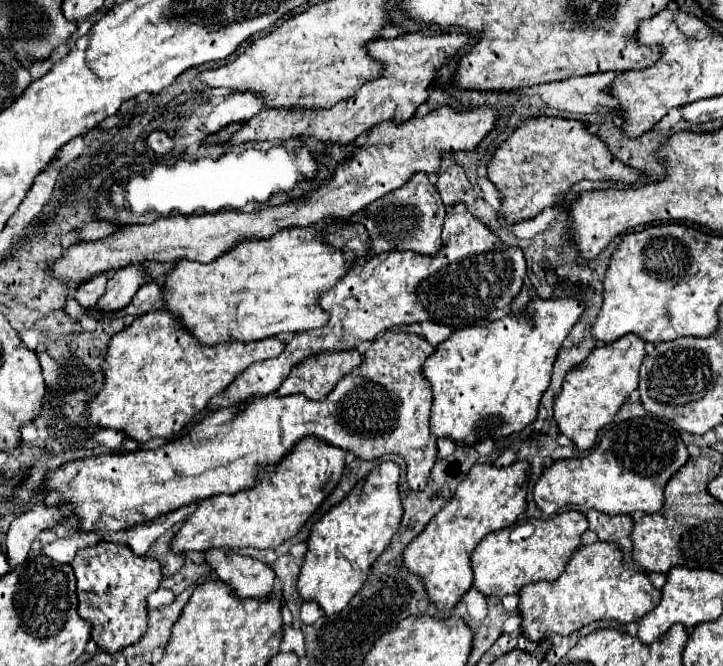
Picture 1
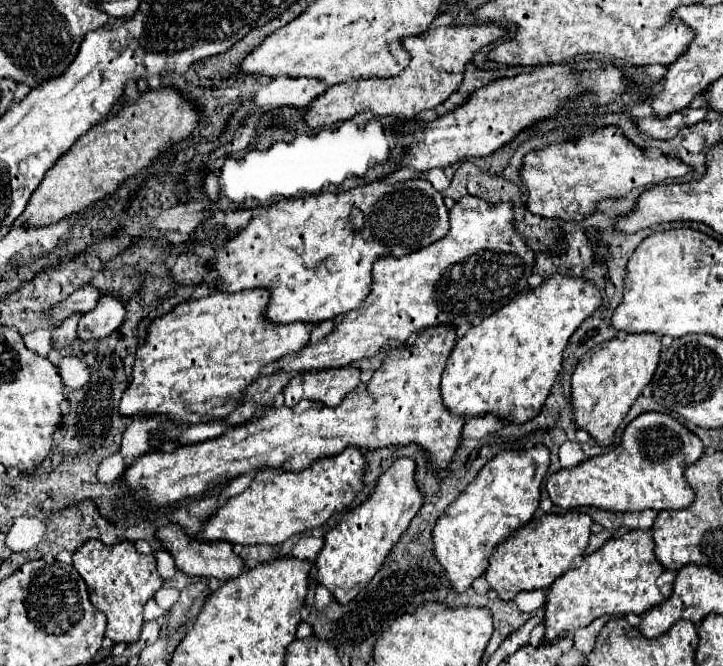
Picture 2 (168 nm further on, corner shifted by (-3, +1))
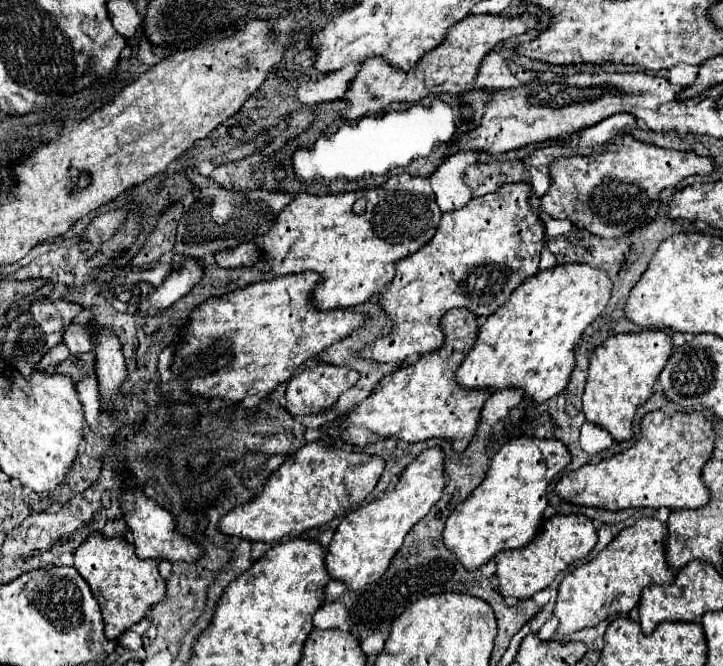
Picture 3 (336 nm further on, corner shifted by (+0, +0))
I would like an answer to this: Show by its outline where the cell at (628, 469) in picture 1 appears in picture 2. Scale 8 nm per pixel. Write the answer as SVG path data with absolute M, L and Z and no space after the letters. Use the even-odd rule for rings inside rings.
M644 412L628 424L618 446L576 468L548 476L546 490L550 500L560 508L594 506L610 512L688 508L694 500L694 490L684 480L684 470L694 464L702 452L702 440L676 418L660 412Z

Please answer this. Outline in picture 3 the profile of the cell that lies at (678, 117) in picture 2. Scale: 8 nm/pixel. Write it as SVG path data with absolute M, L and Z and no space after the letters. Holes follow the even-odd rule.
M617 113L611 115L607 119L603 119L601 123L585 129L579 133L579 147L595 147L595 145L603 145L611 139L615 139L623 129L635 129L637 127L637 119L631 113Z

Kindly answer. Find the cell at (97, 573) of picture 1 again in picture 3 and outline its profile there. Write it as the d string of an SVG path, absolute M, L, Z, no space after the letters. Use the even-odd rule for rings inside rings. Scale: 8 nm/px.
M91 533L75 551L75 569L99 601L107 639L123 635L147 615L151 605L157 605L165 597L165 581L159 575L157 563L153 559L139 559L133 545L121 537L105 539L101 533Z

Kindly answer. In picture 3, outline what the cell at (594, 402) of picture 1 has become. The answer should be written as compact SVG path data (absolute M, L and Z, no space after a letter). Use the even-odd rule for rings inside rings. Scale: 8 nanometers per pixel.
M639 331L609 337L599 345L591 359L587 371L587 383L583 391L583 415L587 421L611 433L613 441L631 439L631 423L637 407L641 407L653 393L653 385L673 351L671 337L663 331Z

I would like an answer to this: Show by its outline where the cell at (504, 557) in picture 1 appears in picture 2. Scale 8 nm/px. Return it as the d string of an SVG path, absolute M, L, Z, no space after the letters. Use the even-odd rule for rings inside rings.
M584 512L566 514L540 514L530 520L512 538L504 540L490 556L486 578L502 600L512 600L518 592L548 588L558 576L568 572L578 556L584 554L590 540L592 518Z

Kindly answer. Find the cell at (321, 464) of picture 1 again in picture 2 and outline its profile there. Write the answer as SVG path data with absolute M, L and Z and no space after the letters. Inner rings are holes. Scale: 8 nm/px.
M350 446L344 452L318 460L310 468L300 472L276 472L268 468L256 474L254 482L238 496L230 498L226 506L218 508L216 514L204 524L200 538L226 540L230 544L282 544L294 534L318 528L330 520L330 516L342 512L358 492L364 488L366 456Z

